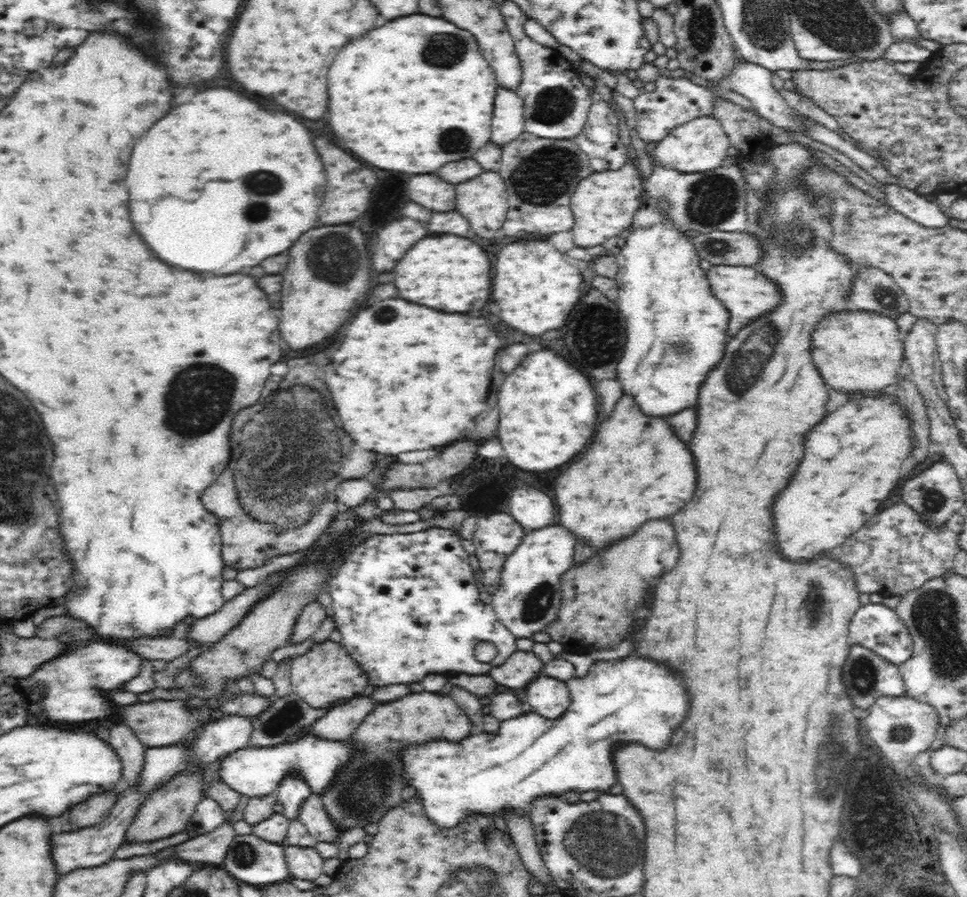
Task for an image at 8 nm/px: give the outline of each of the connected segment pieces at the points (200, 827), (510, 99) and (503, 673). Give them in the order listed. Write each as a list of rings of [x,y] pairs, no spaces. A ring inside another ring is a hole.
[[[206,796],[198,803],[184,831],[189,834],[190,839],[198,835],[207,835],[224,823],[226,817],[227,814],[218,802]]]
[[[498,87],[491,121],[492,143],[504,146],[525,131],[522,97],[510,89]]]
[[[516,651],[508,657],[508,660],[490,670],[490,676],[508,688],[524,688],[526,684],[530,684],[530,680],[534,680],[538,676],[538,672],[542,670],[542,660],[536,656],[533,651]]]

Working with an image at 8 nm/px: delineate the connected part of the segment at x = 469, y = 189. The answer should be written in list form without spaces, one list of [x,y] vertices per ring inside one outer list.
[[[482,171],[478,176],[473,179],[465,180],[464,183],[456,186],[456,210],[468,218],[470,226],[474,228],[474,232],[478,236],[486,236],[492,238],[492,232],[500,230],[502,224],[506,220],[506,215],[509,209],[507,199],[507,188],[500,176],[499,171]]]

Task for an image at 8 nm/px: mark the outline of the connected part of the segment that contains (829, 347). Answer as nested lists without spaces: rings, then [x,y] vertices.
[[[868,311],[831,312],[814,328],[812,360],[832,390],[847,394],[874,393],[899,382],[904,369],[903,336],[889,316]]]

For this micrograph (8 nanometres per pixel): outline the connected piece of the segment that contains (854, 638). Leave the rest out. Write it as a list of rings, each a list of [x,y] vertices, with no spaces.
[[[869,603],[866,606],[861,606],[852,616],[848,632],[847,640],[850,646],[860,645],[869,648],[894,664],[901,665],[912,656],[913,640],[904,621],[894,609],[891,610],[883,604]]]

